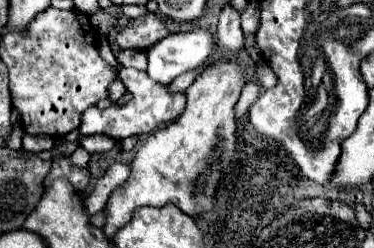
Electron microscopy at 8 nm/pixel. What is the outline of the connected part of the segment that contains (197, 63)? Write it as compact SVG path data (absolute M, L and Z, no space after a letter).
M208 30L168 34L148 50L148 76L160 84L170 84L176 76L202 68L208 62L214 38Z

